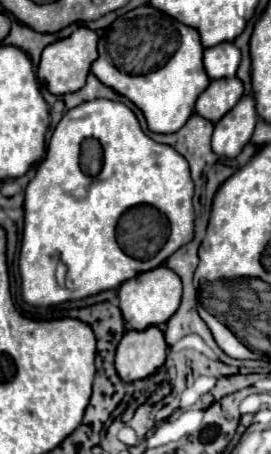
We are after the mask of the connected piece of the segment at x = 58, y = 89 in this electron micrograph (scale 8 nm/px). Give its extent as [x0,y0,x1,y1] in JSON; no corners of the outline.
[37,28,97,96]

